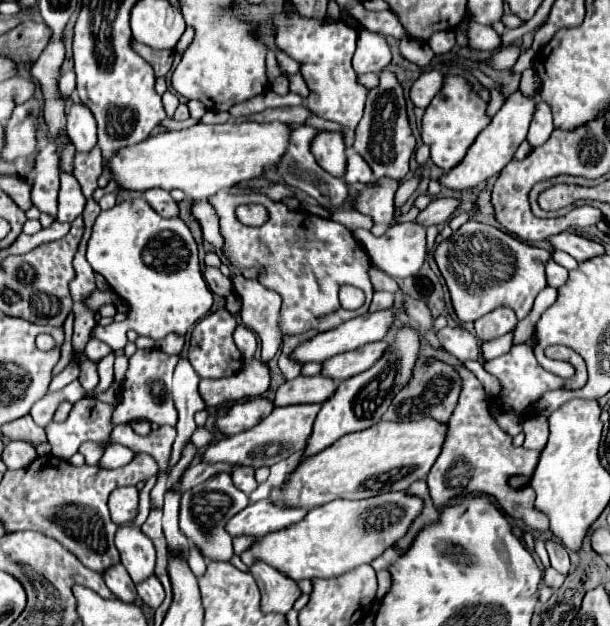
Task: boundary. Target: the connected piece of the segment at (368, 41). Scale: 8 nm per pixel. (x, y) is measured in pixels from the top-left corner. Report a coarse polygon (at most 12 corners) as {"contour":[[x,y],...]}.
{"contour":[[361,30],[353,70],[379,74],[391,62],[381,34]]}

